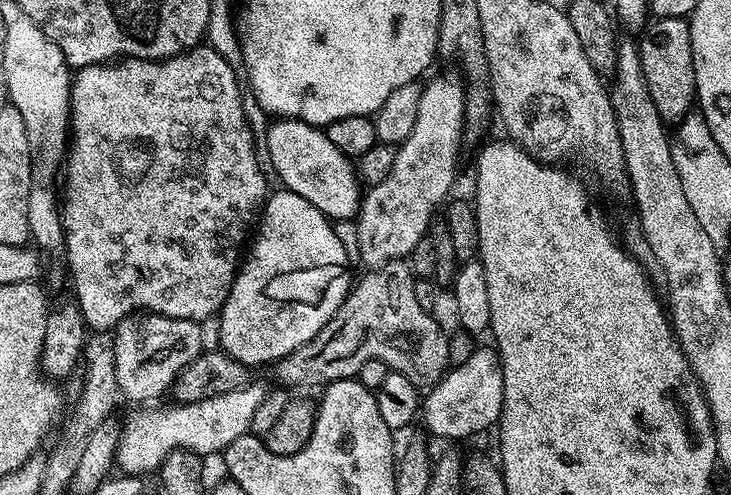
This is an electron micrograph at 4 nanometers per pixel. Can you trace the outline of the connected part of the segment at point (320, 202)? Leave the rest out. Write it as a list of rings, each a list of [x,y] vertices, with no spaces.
[[[277,119],[269,123],[264,144],[268,147],[268,160],[281,180],[283,187],[294,194],[302,194],[306,202],[318,206],[318,210],[333,222],[351,221],[360,211],[362,181],[353,161],[330,142],[323,127],[301,120]]]

